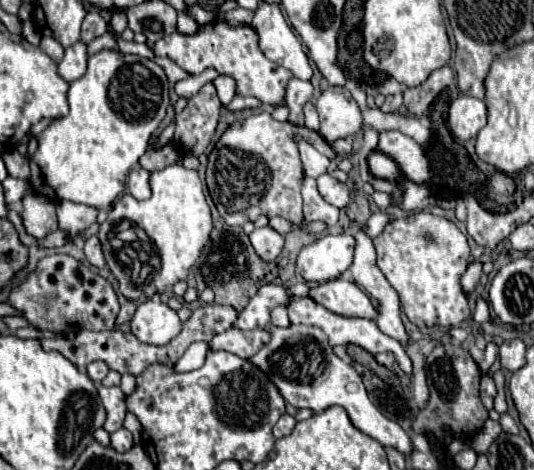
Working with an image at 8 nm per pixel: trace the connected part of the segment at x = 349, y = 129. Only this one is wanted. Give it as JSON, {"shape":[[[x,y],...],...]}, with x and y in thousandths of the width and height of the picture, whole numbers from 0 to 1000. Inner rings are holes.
{"shape":[[[610,187],[592,217],[592,238],[599,247],[599,285],[618,306],[678,277],[678,238],[648,187]]]}

